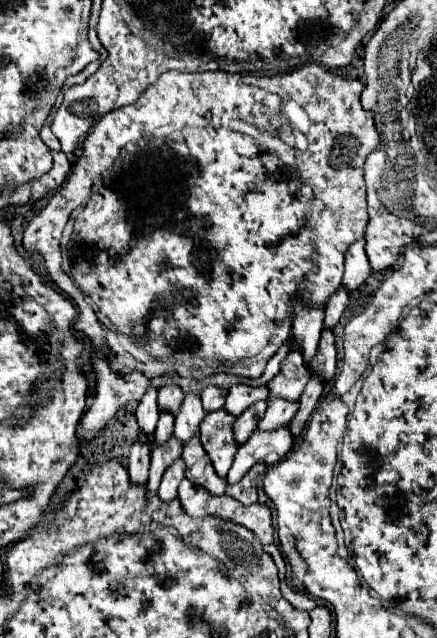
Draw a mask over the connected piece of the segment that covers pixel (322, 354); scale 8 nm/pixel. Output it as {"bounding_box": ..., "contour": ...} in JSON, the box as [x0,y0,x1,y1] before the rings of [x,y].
{"bounding_box":[309,327,337,381],"contour":[[[327,327],[323,329],[319,349],[317,349],[317,353],[315,353],[315,357],[313,357],[313,361],[309,365],[311,365],[313,373],[323,375],[327,381],[335,375],[337,351],[335,351],[335,345],[333,345],[333,331],[331,329],[327,329]]]}

